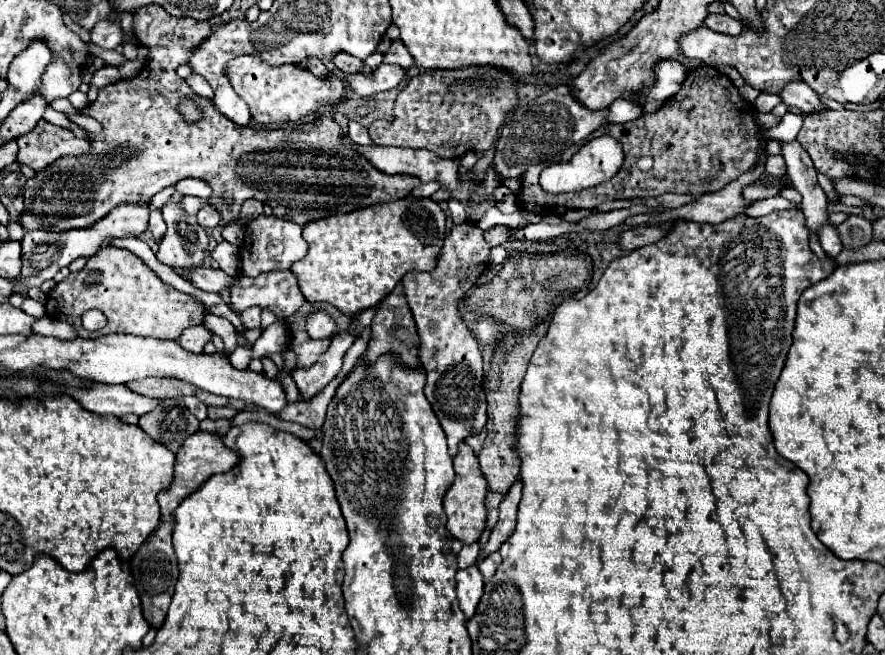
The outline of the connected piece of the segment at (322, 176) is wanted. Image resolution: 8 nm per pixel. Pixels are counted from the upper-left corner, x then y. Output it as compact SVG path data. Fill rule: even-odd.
M145 5L137 9L133 17L135 17L133 31L151 31L151 47L147 47L151 59L135 77L119 79L117 83L105 85L99 91L97 101L83 111L85 115L91 115L103 125L103 131L99 135L91 133L91 155L57 159L55 163L51 163L51 167L45 167L33 179L27 179L23 201L33 209L25 211L19 219L25 233L35 229L63 233L71 229L91 227L99 219L103 219L111 209L123 203L147 203L157 191L175 185L179 179L185 177L201 179L213 189L209 203L215 203L219 207L223 221L235 221L239 217L239 209L245 199L259 199L271 205L275 215L291 219L299 225L305 225L311 219L321 219L325 215L347 213L359 207L395 201L409 195L417 185L421 185L421 181L415 179L413 175L387 175L375 169L367 159L363 159L363 155L343 147L343 143L339 143L341 129L331 115L321 115L317 121L305 123L299 129L269 131L269 129L255 129L255 127L237 127L235 123L225 119L219 111L215 111L213 101L203 97L197 99L197 95L191 91L187 81L181 79L175 71L178 66L185 64L192 56L191 52L195 52L197 47L211 35L211 23L195 21L191 17L167 15L167 11L159 5ZM183 99L197 101L199 109L203 111L197 121L189 123L183 119L179 111L175 111L175 105L179 105ZM75 177L89 177L89 185L81 189L81 185L75 183ZM223 193L231 193L233 203L225 203ZM291 203L293 205L305 203L305 215L297 215ZM47 211L81 211L81 215L47 215Z

